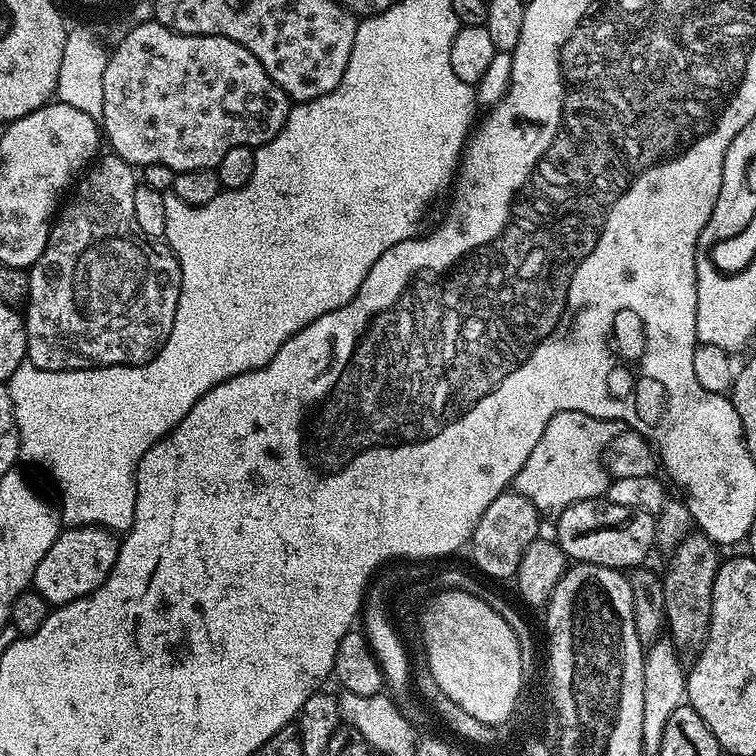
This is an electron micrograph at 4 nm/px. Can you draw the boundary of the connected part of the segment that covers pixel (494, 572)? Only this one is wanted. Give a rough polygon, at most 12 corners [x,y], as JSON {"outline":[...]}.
{"outline":[[509,490],[486,506],[470,541],[486,575],[511,581],[542,513]]}

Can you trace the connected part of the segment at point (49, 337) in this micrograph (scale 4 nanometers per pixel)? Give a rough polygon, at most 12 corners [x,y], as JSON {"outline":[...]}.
{"outline":[[101,155],[28,272],[27,363],[145,364],[180,263]]}

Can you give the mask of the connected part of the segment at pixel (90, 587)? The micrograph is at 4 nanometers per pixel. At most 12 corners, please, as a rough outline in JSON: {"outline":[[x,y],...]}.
{"outline":[[68,526],[31,587],[49,606],[88,596],[120,553],[107,528]]}

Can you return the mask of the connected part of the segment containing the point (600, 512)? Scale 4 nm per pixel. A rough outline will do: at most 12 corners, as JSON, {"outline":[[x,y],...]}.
{"outline":[[604,498],[555,517],[569,561],[630,570],[657,539],[653,515]]}

